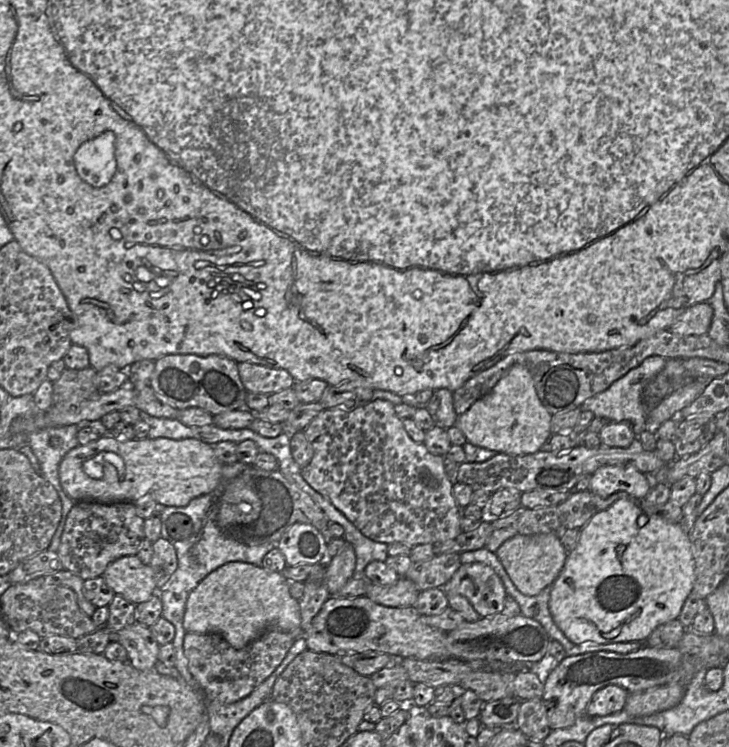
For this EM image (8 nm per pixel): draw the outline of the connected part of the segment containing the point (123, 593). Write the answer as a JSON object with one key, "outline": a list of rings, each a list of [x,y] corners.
{"outline":[[[125,556],[108,565],[102,575],[116,595],[139,605],[157,592],[155,573],[136,556]]]}

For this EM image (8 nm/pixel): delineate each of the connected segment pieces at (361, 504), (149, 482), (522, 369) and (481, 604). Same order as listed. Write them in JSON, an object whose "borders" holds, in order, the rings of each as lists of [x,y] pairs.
{"borders":[[[[374,399],[369,403],[355,408],[329,408],[321,411],[303,430],[305,437],[313,447],[314,455],[311,462],[301,469],[303,479],[319,494],[328,499],[353,525],[369,539],[391,544],[399,542],[413,548],[421,544],[434,544],[456,538],[462,533],[460,526],[461,508],[453,496],[453,485],[444,469],[444,456],[434,455],[423,443],[413,441],[403,426],[394,408],[394,404],[383,399]]],[[[100,437],[87,445],[79,444],[64,456],[59,479],[63,491],[75,503],[137,504],[155,500],[165,507],[185,507],[219,485],[222,467],[213,446],[194,438],[118,441],[113,437]]],[[[515,364],[497,384],[477,400],[465,413],[458,415],[454,427],[460,429],[471,444],[509,455],[533,454],[540,450],[552,435],[552,415],[541,403],[530,371],[523,365]]],[[[480,562],[462,564],[441,588],[446,595],[464,596],[481,618],[501,613],[507,596],[499,575]]]]}

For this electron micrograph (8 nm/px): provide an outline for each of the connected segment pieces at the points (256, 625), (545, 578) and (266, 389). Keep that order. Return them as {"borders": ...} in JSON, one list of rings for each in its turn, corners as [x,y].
{"borders":[[[[229,562],[216,570],[212,571],[208,574],[198,585],[197,587],[190,593],[187,603],[186,610],[184,615],[184,629],[188,633],[196,633],[196,634],[218,634],[221,635],[233,648],[240,650],[247,646],[252,641],[256,640],[260,636],[262,636],[265,632],[271,629],[277,629],[292,635],[294,639],[297,639],[299,636],[303,635],[303,631],[301,628],[301,612],[299,601],[294,599],[290,595],[289,591],[290,581],[288,581],[281,572],[274,572],[271,570],[266,570],[262,566],[257,566],[252,563],[246,562]]],[[[553,533],[516,535],[495,552],[516,588],[526,596],[538,595],[556,580],[564,567],[568,552],[561,538]]],[[[250,362],[238,363],[240,379],[247,392],[271,395],[295,383],[293,376],[285,369],[277,369]]]]}

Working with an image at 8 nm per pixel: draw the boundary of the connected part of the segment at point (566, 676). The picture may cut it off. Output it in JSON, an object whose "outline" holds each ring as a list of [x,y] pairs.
{"outline":[[[643,645],[637,651],[621,654],[598,651],[567,656],[548,674],[542,699],[547,707],[551,730],[573,726],[578,718],[586,714],[593,695],[608,685],[616,685],[628,693],[636,693],[667,684],[681,665],[682,652],[677,648],[652,648]]]}

